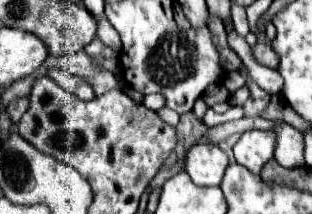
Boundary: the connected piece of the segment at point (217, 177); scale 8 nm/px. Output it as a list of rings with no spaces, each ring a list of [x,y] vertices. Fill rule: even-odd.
[[[194,144],[184,164],[196,186],[218,186],[228,166],[228,156],[216,144]]]

